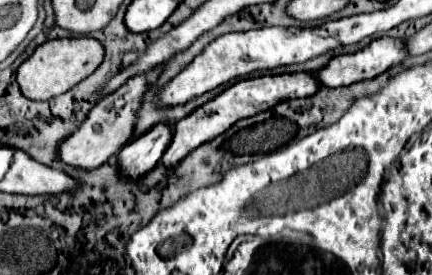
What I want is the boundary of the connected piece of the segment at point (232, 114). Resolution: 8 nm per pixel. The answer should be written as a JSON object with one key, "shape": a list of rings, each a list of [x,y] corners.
{"shape":[[[285,73],[285,75],[263,75],[263,77],[255,77],[255,79],[243,79],[243,81],[235,83],[233,87],[225,89],[213,101],[205,103],[195,113],[191,113],[189,117],[185,117],[183,121],[179,121],[175,125],[173,139],[171,139],[169,147],[165,149],[165,153],[161,157],[161,163],[165,167],[175,167],[177,163],[181,163],[181,159],[185,159],[185,155],[195,151],[203,143],[209,143],[215,137],[223,135],[239,119],[253,117],[255,113],[267,111],[267,109],[275,107],[277,103],[293,99],[293,97],[309,97],[317,89],[319,89],[319,81],[313,77],[313,73],[293,73],[293,75]]]}

